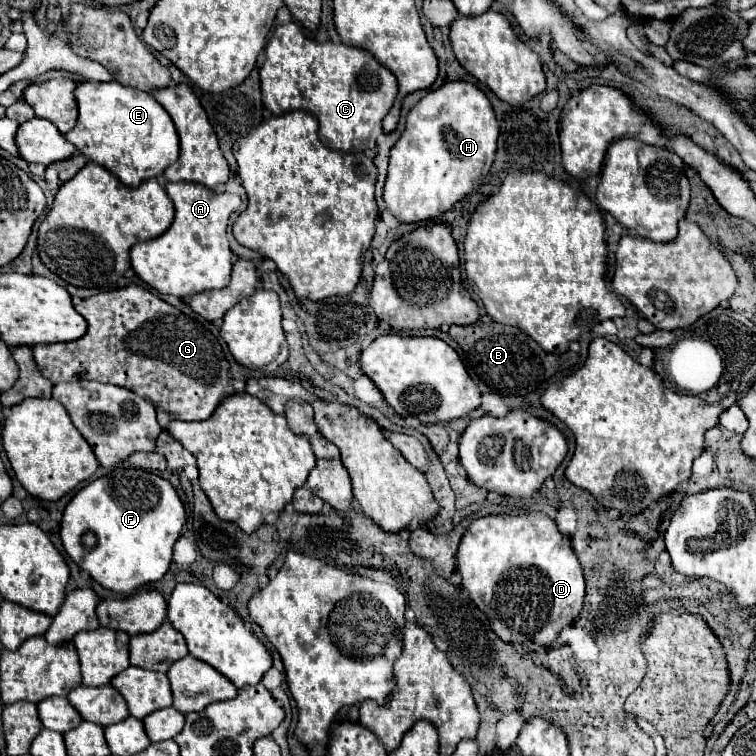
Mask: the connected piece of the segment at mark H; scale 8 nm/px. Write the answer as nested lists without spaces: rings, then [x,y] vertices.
[[[449,81],[429,91],[407,115],[407,127],[391,149],[385,205],[403,223],[421,223],[449,211],[487,175],[497,147],[499,123],[491,101],[473,83]]]

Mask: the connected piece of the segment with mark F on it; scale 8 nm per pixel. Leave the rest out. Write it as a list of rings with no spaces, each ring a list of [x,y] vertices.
[[[119,467],[71,499],[61,521],[61,541],[67,555],[99,585],[129,595],[167,573],[183,523],[185,507],[169,481],[149,471]]]

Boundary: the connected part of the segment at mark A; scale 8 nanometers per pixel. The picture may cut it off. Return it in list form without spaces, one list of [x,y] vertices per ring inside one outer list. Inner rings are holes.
[[[169,181],[165,191],[175,205],[175,221],[161,237],[133,245],[131,267],[159,293],[169,293],[181,299],[225,287],[233,263],[233,253],[227,241],[227,223],[239,209],[241,197],[237,193],[217,193],[189,181]]]

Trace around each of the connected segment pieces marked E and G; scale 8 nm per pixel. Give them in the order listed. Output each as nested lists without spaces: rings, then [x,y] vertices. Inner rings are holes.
[[[81,81],[75,87],[79,107],[77,125],[65,135],[89,161],[109,169],[123,185],[137,187],[143,179],[161,177],[179,157],[179,137],[169,113],[147,91],[139,91],[119,81]]]
[[[127,285],[104,291],[81,299],[75,309],[89,323],[81,339],[33,347],[39,371],[51,383],[91,379],[125,387],[165,411],[157,413],[161,427],[173,419],[209,419],[221,399],[235,393],[229,385],[229,363],[215,335],[149,289]]]

